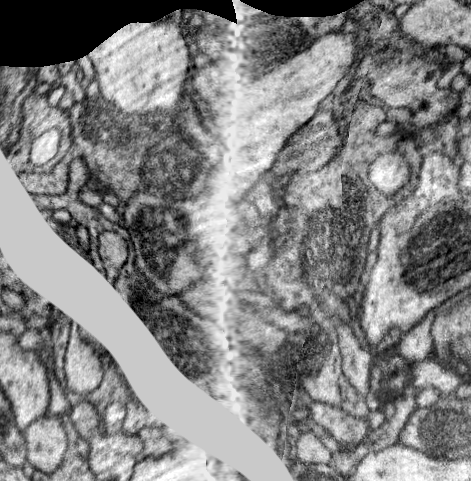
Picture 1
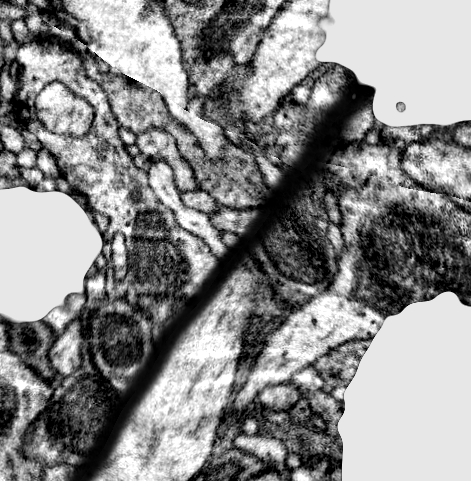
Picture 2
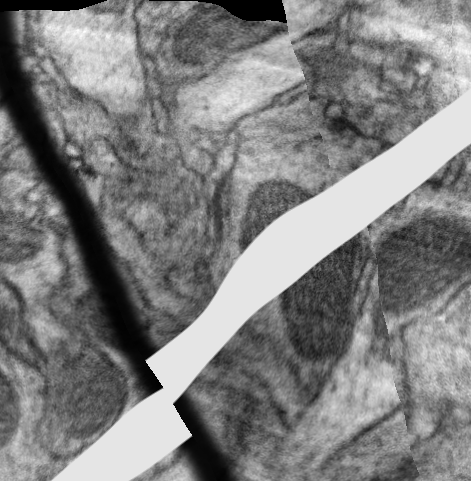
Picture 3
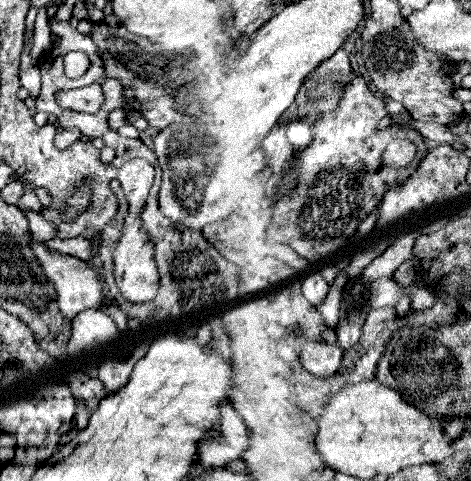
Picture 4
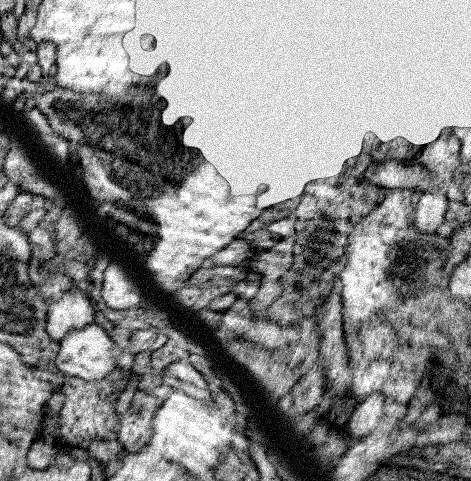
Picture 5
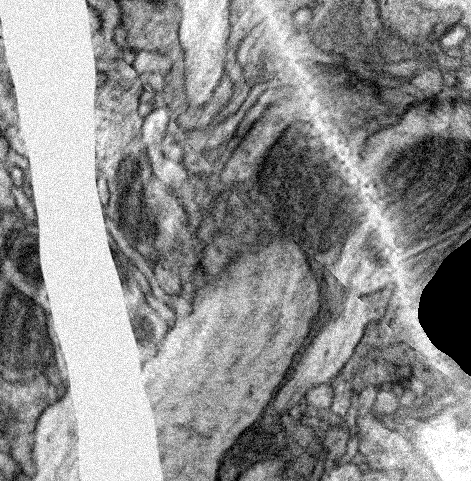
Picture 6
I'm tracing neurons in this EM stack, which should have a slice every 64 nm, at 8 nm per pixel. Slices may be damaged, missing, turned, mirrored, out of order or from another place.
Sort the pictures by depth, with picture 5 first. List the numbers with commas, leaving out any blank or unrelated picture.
5, 4, 1, 3, 2, 6

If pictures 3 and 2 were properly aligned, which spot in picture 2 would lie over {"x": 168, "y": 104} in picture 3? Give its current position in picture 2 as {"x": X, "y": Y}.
{"x": 204, "y": 94}

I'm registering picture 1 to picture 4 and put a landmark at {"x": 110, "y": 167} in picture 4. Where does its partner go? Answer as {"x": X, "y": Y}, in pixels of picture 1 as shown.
{"x": 88, "y": 240}

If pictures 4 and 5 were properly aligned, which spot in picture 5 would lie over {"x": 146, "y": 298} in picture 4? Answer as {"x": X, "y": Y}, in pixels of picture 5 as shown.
{"x": 133, "y": 306}

